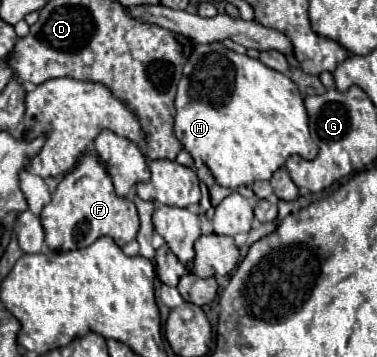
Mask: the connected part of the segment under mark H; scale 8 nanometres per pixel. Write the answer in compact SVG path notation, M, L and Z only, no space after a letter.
M222 43L194 47L178 83L174 133L192 159L208 165L216 183L230 189L270 179L274 171L284 167L290 155L300 155L304 159L314 159L318 155L318 145L310 137L308 115L296 83L288 75L262 65L258 59L238 55Z

